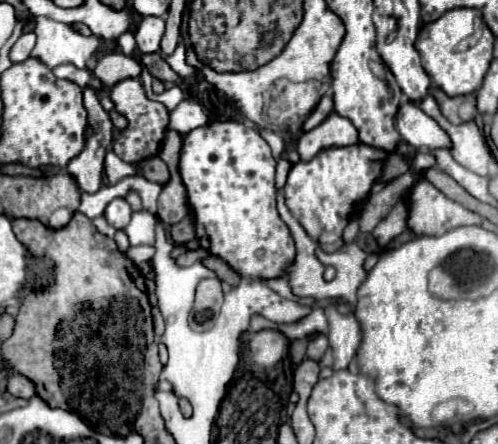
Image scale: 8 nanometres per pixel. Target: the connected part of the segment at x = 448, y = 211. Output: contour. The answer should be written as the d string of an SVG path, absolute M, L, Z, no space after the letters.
M421 181L409 191L407 225L415 235L443 235L461 225L481 225L481 217L445 197L429 181Z

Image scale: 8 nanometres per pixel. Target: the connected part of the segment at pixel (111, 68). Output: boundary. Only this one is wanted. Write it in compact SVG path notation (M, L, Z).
M109 53L93 63L93 75L107 87L117 85L123 79L137 79L141 75L141 63L123 53Z

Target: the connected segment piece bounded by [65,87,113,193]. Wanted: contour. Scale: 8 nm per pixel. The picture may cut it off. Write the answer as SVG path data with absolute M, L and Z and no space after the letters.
M83 89L83 105L87 109L87 139L83 151L67 163L67 173L75 177L81 191L95 193L103 183L103 167L107 145L113 139L113 123L103 111L95 89Z

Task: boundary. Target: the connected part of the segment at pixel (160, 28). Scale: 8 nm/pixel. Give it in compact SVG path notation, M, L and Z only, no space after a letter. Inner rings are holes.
M143 17L135 31L135 41L137 41L137 53L157 53L159 51L159 41L165 31L165 21L161 17Z

